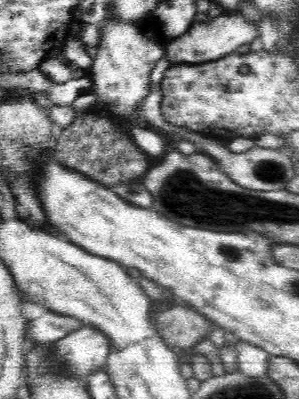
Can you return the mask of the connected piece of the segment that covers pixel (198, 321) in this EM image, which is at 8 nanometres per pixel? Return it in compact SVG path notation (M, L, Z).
M181 305L157 313L154 320L159 336L170 348L189 349L199 341L209 339L215 327L196 310Z

